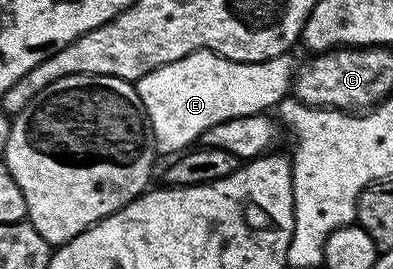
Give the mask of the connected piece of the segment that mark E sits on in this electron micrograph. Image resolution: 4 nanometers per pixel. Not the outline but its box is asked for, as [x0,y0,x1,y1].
[135,50,295,155]

